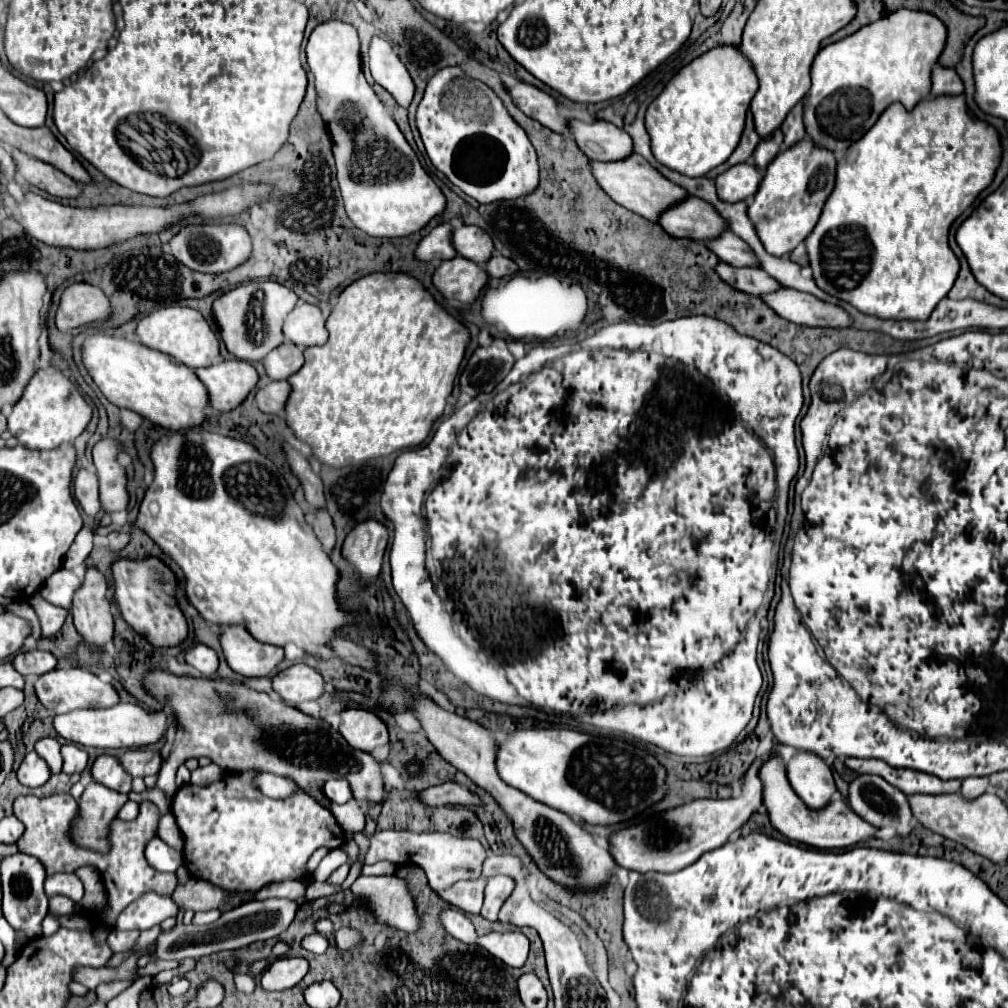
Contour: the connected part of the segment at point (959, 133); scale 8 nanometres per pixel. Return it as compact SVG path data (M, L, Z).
M963 96L929 98L929 100L923 100L923 104L917 104L911 112L907 112L905 108L899 108L899 104L893 104L891 108L887 108L883 112L883 116L879 116L875 126L861 140L851 144L851 148L847 148L847 152L837 160L835 190L831 192L827 206L823 208L817 228L805 240L809 266L813 270L815 284L829 296L849 302L851 306L855 306L859 312L863 312L867 316L875 316L875 318L883 318L883 320L927 320L931 316L931 312L935 310L935 306L939 304L939 300L943 300L947 296L947 292L951 290L955 276L959 272L959 260L947 242L951 222L955 222L955 218L973 204L973 200L979 196L979 192L985 190L993 182L999 160L1001 160L1001 144L999 144L997 132L989 124L985 124L981 120L973 120L973 116L967 112Z

